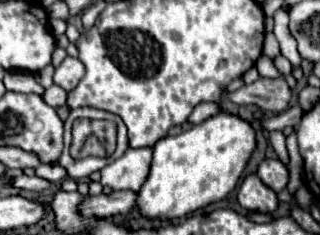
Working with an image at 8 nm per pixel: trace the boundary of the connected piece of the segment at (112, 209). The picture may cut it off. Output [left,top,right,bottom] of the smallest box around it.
[78,192,136,218]

